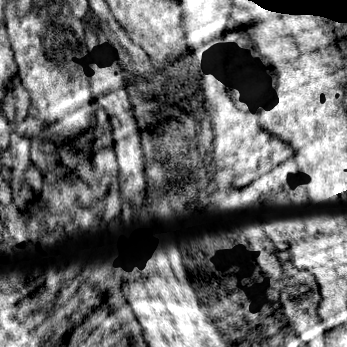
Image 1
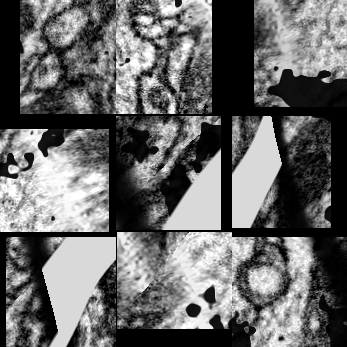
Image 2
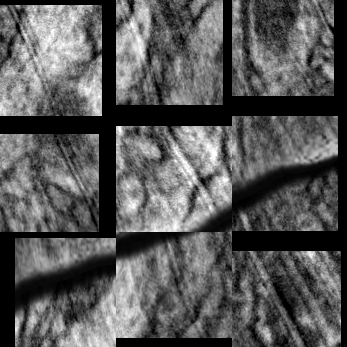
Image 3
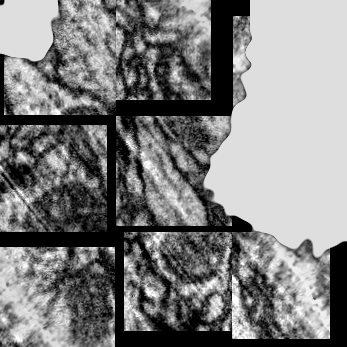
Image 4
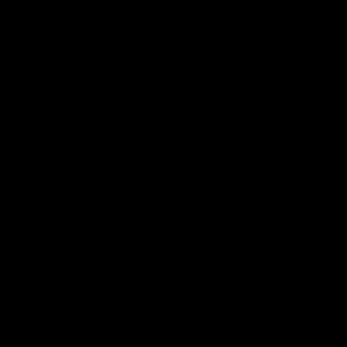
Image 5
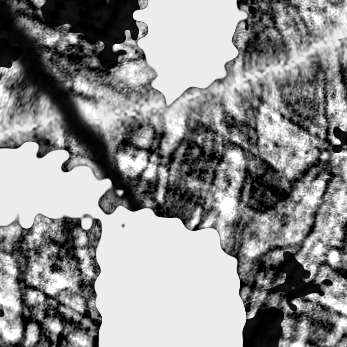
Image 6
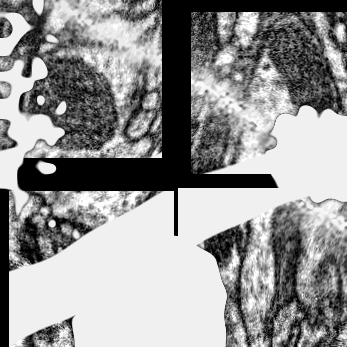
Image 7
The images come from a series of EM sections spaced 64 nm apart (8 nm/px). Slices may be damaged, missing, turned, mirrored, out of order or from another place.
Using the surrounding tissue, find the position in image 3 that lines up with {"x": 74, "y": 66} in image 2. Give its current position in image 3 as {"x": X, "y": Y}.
{"x": 151, "y": 199}

